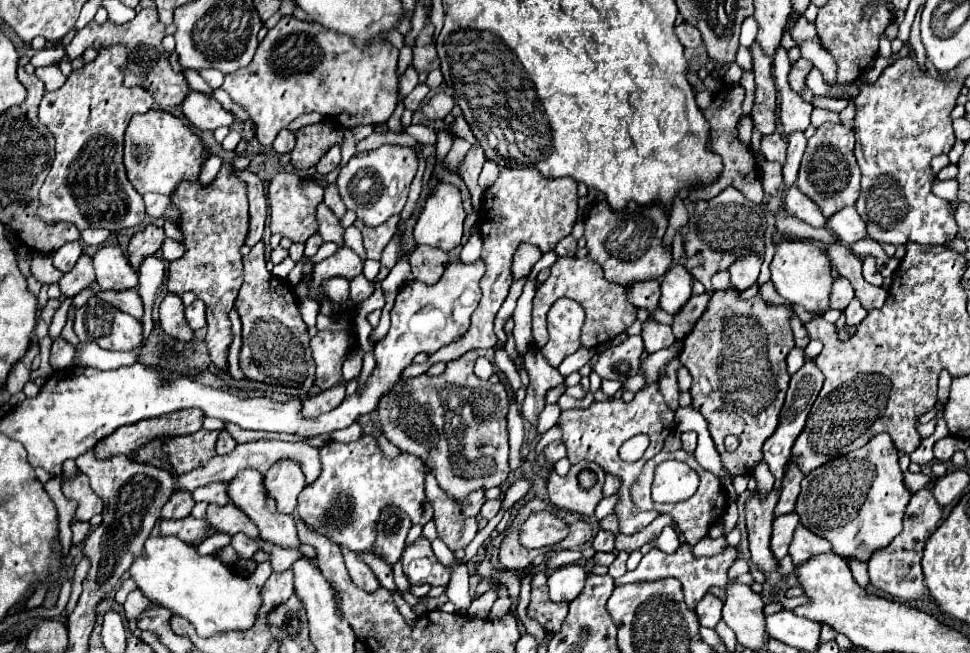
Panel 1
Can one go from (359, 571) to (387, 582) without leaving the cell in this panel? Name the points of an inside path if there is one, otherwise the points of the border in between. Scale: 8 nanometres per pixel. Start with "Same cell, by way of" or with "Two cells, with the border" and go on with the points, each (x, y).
Two cells, with the border (357, 552), (359, 557), (373, 570), (373, 573), (376, 575), (376, 578), (378, 579), (381, 587)

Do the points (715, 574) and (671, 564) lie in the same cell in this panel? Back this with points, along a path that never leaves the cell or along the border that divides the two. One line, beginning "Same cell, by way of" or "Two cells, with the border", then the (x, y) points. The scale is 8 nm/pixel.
Same cell, by way of (691, 581)

